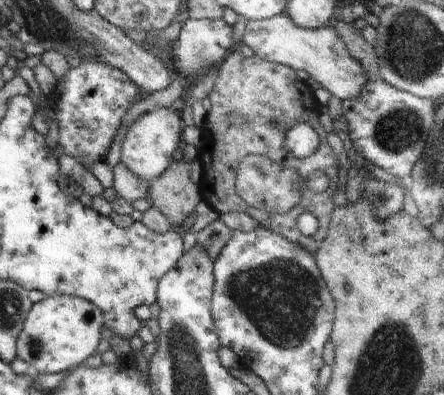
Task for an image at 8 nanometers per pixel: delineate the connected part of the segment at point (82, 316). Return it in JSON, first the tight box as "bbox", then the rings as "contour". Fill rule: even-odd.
{"bbox":[16,295,104,374],"contour":[[[69,295],[41,298],[39,302],[33,304],[28,316],[25,317],[23,328],[16,340],[16,358],[27,362],[30,370],[37,374],[55,374],[74,368],[92,354],[97,353],[102,326],[104,326],[102,310],[99,310],[93,302]]]}

